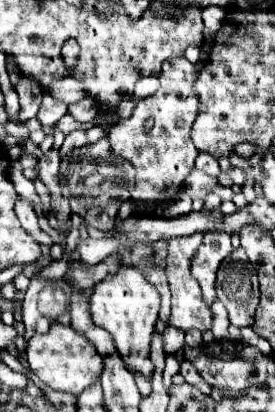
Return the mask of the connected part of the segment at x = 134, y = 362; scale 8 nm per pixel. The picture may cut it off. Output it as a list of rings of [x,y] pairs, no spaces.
[[[122,267],[116,275],[106,277],[102,283],[94,287],[90,303],[94,323],[112,335],[116,349],[120,351],[128,371],[132,371],[134,375],[140,373],[150,379],[154,373],[154,365],[150,361],[150,341],[156,331],[160,311],[158,291],[144,279],[144,275],[138,269]]]

